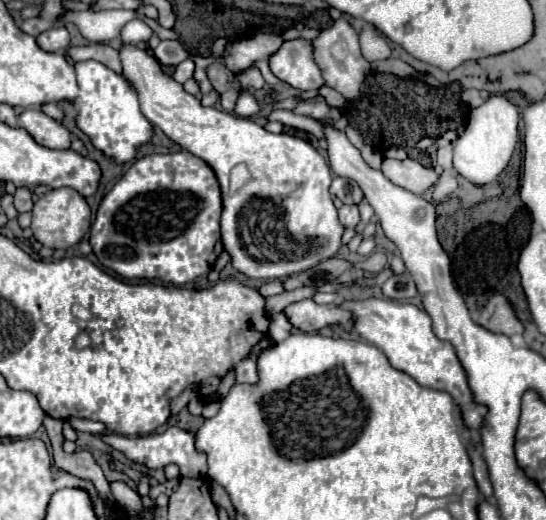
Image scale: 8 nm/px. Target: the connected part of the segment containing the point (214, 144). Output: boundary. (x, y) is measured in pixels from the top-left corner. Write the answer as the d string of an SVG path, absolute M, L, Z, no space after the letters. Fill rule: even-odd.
M123 43L119 57L123 75L139 95L141 113L215 171L223 193L221 239L235 271L249 279L283 279L333 257L341 249L343 227L329 193L333 173L313 145L295 135L269 133L253 119L203 107L161 69L161 63L147 49ZM237 163L245 163L251 177L243 187L231 189L231 169Z

